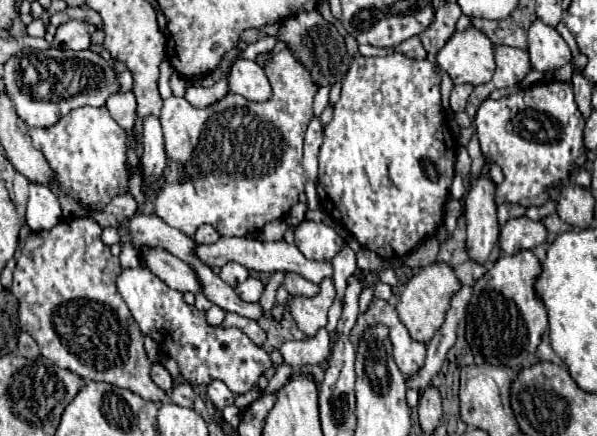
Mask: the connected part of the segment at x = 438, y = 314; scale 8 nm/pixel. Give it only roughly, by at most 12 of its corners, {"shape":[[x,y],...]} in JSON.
{"shape":[[445,263],[423,267],[397,313],[415,341],[429,343],[461,287]]}

